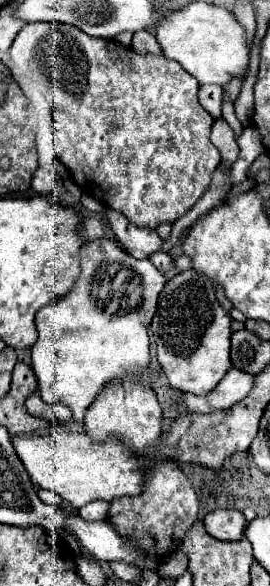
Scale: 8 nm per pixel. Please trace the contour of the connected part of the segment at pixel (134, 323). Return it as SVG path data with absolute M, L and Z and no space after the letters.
M96 239L86 243L80 255L82 273L72 291L36 313L38 341L32 347L32 369L38 379L40 397L50 405L68 405L78 423L84 421L86 409L108 383L128 377L136 377L140 381L150 379L148 325L152 323L158 295L166 283L166 277L152 265L150 259L138 261L130 257L112 239Z

